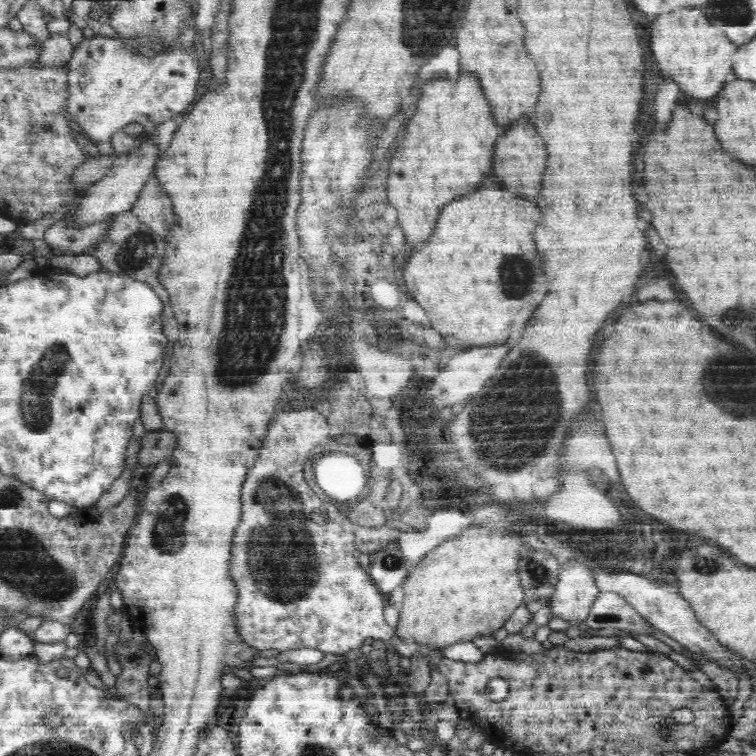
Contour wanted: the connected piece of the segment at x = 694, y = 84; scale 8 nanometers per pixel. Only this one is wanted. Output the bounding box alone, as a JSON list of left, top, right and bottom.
[650,8,738,100]

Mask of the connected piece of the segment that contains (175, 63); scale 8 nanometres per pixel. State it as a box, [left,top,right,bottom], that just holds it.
[67,35,200,142]

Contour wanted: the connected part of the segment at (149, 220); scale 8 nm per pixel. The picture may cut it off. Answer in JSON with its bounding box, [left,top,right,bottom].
[132,173,170,237]

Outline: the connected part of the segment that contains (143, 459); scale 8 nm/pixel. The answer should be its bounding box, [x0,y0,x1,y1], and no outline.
[138,428,180,469]

